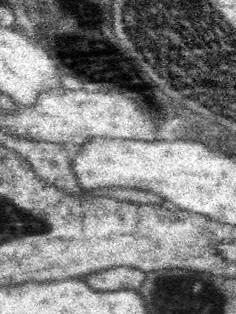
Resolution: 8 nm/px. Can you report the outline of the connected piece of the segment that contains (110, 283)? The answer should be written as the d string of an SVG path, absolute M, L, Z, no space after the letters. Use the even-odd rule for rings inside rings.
M120 266L92 272L86 276L86 283L95 290L138 290L144 279L146 279L145 271Z

